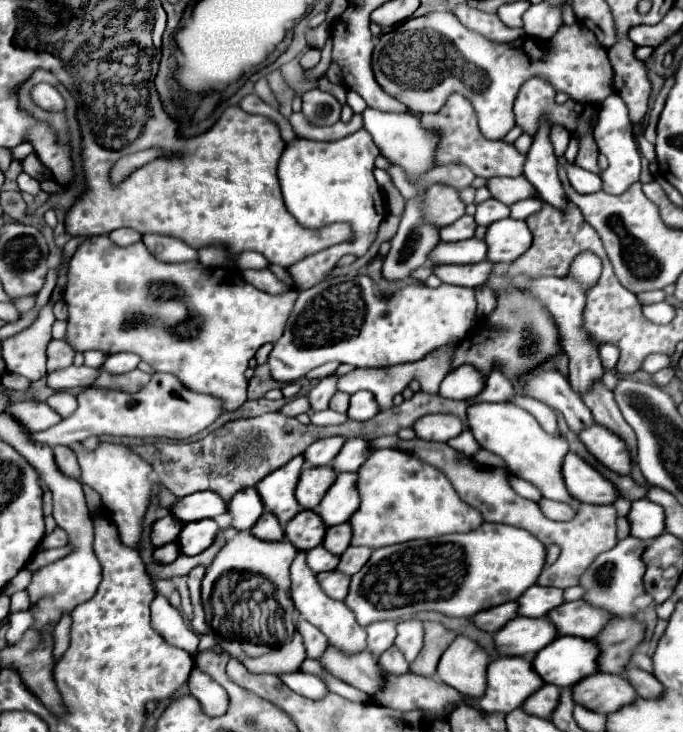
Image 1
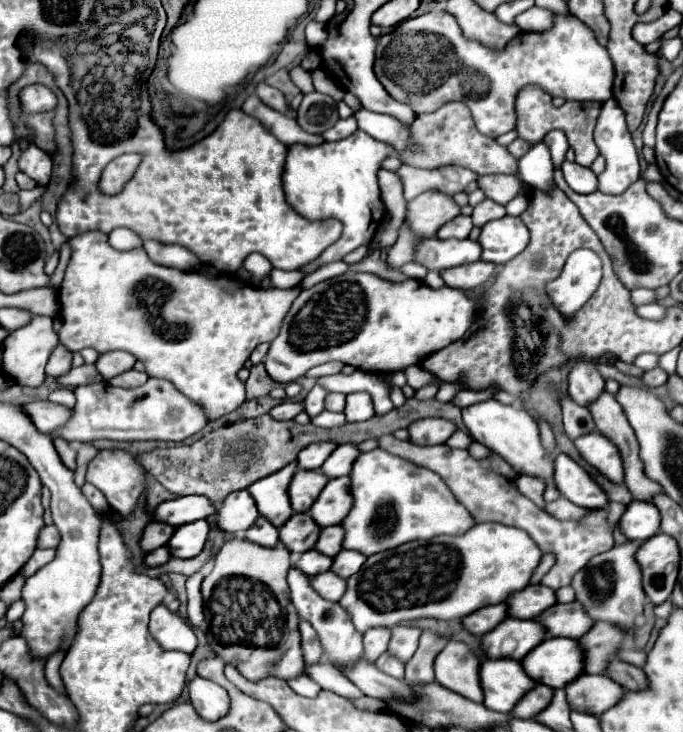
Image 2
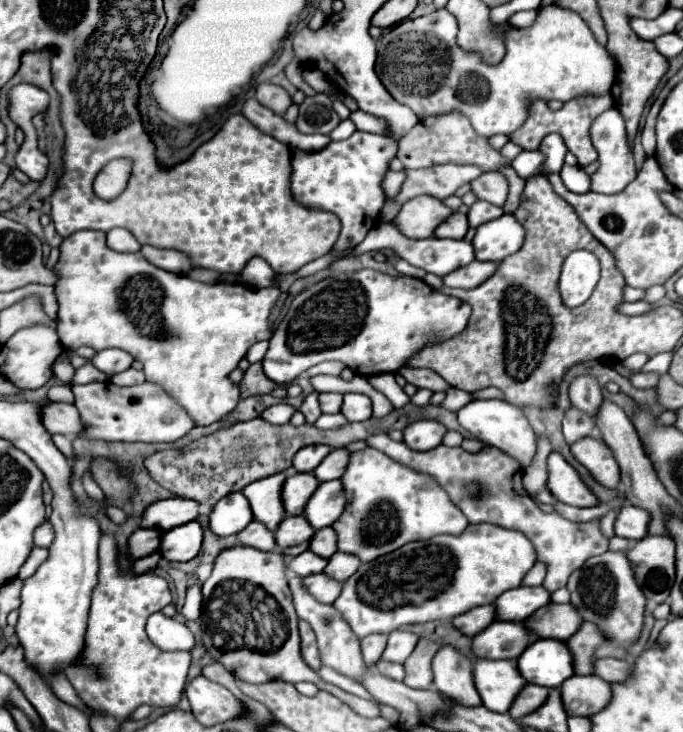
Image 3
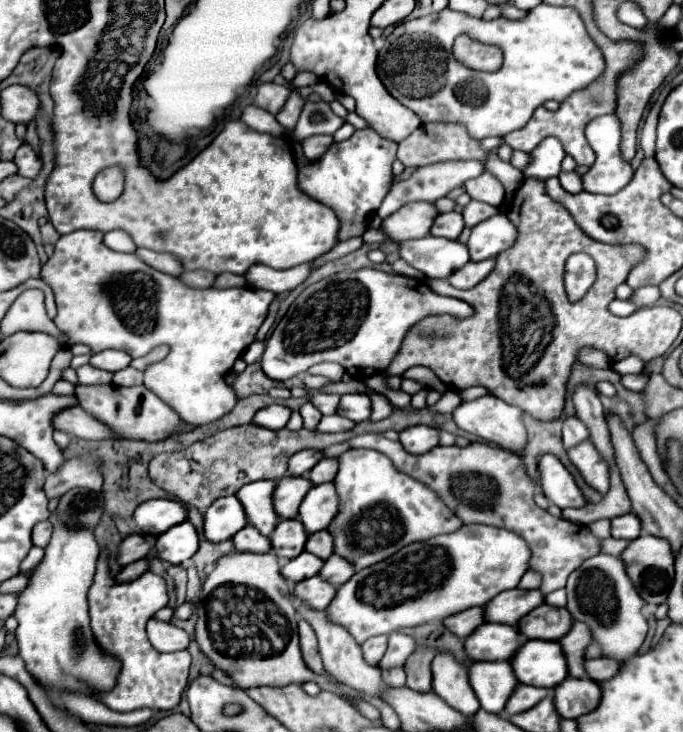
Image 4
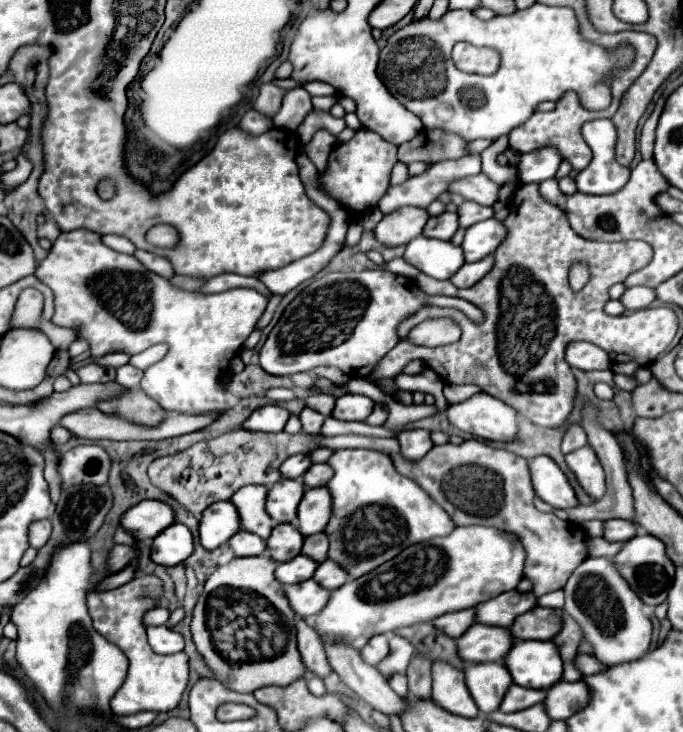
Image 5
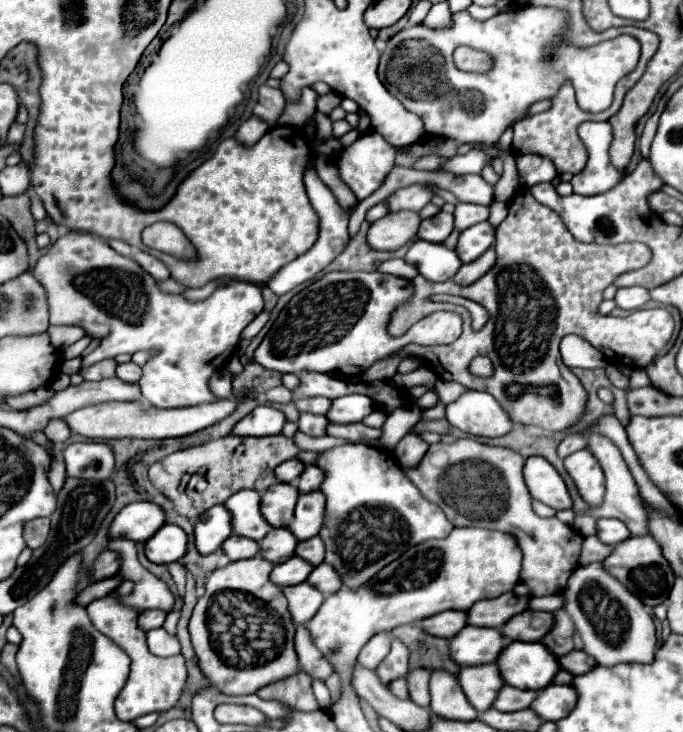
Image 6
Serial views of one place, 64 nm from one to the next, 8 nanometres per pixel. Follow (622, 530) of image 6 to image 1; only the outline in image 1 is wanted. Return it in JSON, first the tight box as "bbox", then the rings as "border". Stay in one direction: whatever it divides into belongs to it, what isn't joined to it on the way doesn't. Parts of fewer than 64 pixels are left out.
{"bbox":[626,498,664,540],"border":[[[646,498],[632,502],[626,518],[630,524],[630,536],[634,538],[652,540],[664,532],[664,510]]]}

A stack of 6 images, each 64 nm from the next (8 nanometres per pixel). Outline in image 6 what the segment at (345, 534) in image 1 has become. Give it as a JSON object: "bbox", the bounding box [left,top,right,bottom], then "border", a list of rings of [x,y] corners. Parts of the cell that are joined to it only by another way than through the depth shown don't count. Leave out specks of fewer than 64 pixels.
{"bbox":[294,536,324,566],"border":[[[314,536],[314,538],[310,538],[310,540],[298,542],[298,548],[296,548],[294,554],[296,554],[298,558],[306,560],[306,562],[312,564],[312,566],[318,566],[318,564],[322,564],[322,560],[324,560],[324,544],[322,544],[322,540],[320,540],[318,536]]]}

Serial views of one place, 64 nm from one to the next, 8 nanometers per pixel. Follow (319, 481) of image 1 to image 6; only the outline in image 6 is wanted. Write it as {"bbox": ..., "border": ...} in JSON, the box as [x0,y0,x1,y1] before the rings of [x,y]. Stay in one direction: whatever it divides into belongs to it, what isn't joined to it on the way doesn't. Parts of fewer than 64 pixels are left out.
{"bbox":[260,484,298,528],"border":[[[272,484],[260,502],[260,512],[272,528],[284,528],[294,518],[294,506],[298,500],[298,490],[290,484]]]}

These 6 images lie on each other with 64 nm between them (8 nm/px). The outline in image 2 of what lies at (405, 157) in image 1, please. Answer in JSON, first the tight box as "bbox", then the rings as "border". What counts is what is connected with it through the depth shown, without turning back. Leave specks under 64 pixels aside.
{"bbox":[354,110,410,154],"border":[[[358,110],[354,114],[358,128],[366,134],[370,134],[376,140],[382,140],[386,144],[392,144],[396,154],[402,154],[406,150],[408,136],[410,136],[410,128],[406,128],[404,124],[400,124],[396,118],[386,116],[386,114],[376,114],[370,110]]]}

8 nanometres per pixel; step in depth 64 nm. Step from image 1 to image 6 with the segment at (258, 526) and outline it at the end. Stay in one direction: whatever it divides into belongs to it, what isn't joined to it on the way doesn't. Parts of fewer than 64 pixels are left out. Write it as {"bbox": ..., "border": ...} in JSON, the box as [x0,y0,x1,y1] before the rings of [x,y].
{"bbox":[222,536,258,562],"border":[[[230,536],[228,540],[224,540],[222,550],[230,562],[246,560],[246,558],[252,558],[258,554],[258,542],[248,540],[248,538],[240,538],[240,536]]]}

